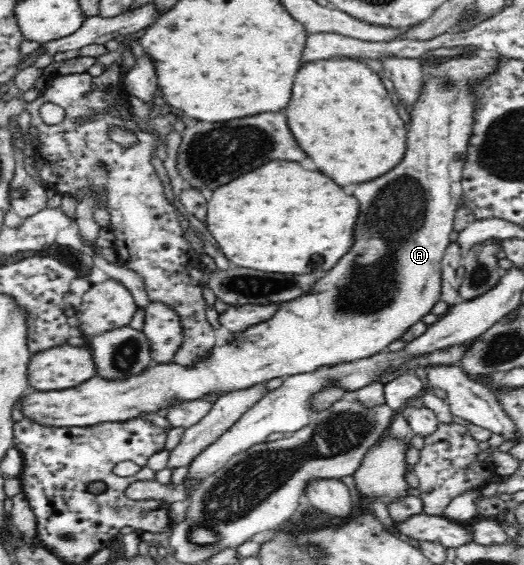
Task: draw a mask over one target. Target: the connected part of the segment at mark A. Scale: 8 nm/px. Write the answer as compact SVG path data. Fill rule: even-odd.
M476 53L460 57L460 59L450 59L442 65L438 65L438 77L434 81L426 81L426 87L422 87L421 95L418 95L416 107L412 109L412 125L410 125L410 133L408 133L407 148L401 162L389 172L386 172L382 177L368 181L368 183L360 183L354 189L354 197L360 201L360 215L358 215L358 243L354 243L354 247L348 251L348 255L344 255L336 267L332 267L326 277L322 277L320 281L316 281L316 285L312 287L307 293L304 293L298 299L289 299L287 302L281 303L281 306L269 320L258 325L250 326L247 331L244 331L240 337L234 340L234 343L222 345L222 347L214 347L211 349L206 359L202 359L196 367L182 366L182 364L156 364L152 363L149 368L146 368L142 373L124 379L122 381L107 380L96 375L88 381L80 383L76 387L70 387L68 390L60 391L38 391L30 390L28 395L21 399L19 406L22 410L23 418L30 418L42 426L62 426L62 427L90 427L106 422L126 422L126 419L134 419L140 417L142 413L150 411L158 411L160 407L166 409L171 407L171 402L176 398L179 400L201 400L210 395L210 391L224 391L224 389L242 390L246 387L256 386L257 383L270 381L276 377L289 377L290 375L310 373L310 371L318 370L322 366L334 366L334 363L350 362L354 359L370 358L370 355L376 355L392 342L396 342L401 338L406 331L409 330L414 323L420 322L426 313L436 303L441 301L441 263L444 259L445 251L450 245L450 233L452 233L452 225L454 225L454 217L456 211L462 206L462 175L466 161L466 151L469 149L470 133L472 133L472 123L474 123L474 100L472 100L472 92L470 92L470 83L478 83L484 75L492 73L496 69L494 59L480 59ZM446 81L451 81L453 86L448 88Z

